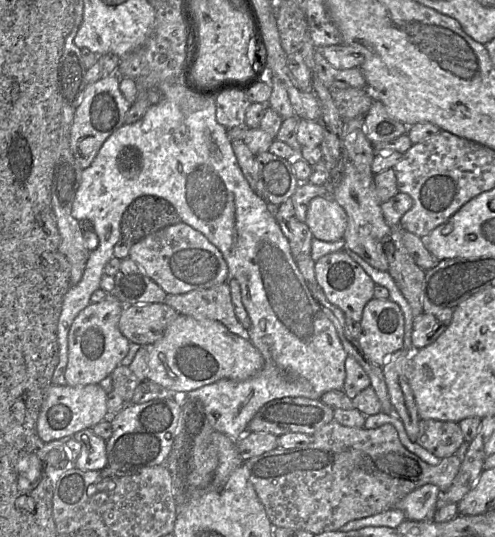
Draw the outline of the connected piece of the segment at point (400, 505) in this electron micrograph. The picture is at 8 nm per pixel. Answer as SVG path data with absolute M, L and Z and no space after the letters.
M426 484L408 493L394 507L404 513L405 519L412 521L433 520L438 509L440 495L441 490L438 486Z

